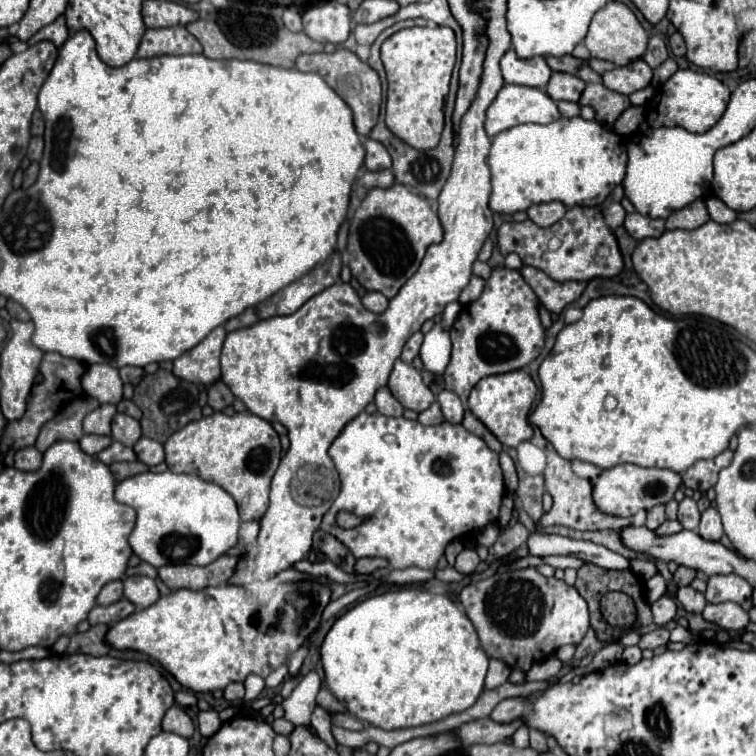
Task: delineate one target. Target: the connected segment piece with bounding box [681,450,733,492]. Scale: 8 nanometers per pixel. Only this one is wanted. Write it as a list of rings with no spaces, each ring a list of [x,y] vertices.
[[[725,450],[725,452],[721,452],[719,456],[715,456],[711,460],[699,460],[681,476],[683,484],[687,488],[691,488],[691,490],[707,492],[711,486],[715,486],[719,470],[729,466],[731,460],[733,460],[733,452],[731,450]]]

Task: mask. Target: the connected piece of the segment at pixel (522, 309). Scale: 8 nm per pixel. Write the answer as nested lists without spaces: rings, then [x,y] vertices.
[[[495,268],[491,272],[491,278],[485,284],[483,294],[475,302],[471,302],[469,306],[463,306],[461,314],[457,316],[455,324],[451,326],[453,352],[451,352],[451,362],[449,362],[447,370],[443,372],[445,388],[453,390],[461,398],[461,402],[465,404],[471,388],[481,378],[519,370],[525,364],[529,364],[531,360],[535,360],[541,354],[541,348],[545,344],[545,332],[543,332],[543,326],[541,326],[541,320],[537,314],[537,306],[539,306],[539,298],[533,294],[531,286],[523,280],[523,276],[517,270]]]

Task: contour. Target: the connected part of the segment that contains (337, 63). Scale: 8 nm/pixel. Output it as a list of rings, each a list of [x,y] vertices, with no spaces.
[[[341,48],[335,50],[333,54],[301,54],[297,58],[297,70],[301,72],[317,72],[325,78],[325,82],[347,102],[347,106],[353,110],[353,120],[355,120],[355,130],[361,136],[367,136],[371,128],[377,124],[379,116],[379,106],[381,106],[381,82],[379,76],[369,64],[361,62],[353,52]]]

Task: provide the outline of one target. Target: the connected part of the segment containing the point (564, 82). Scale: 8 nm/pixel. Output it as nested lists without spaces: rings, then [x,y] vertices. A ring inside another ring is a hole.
[[[553,74],[549,84],[547,84],[547,94],[551,100],[559,102],[559,100],[569,100],[569,102],[577,102],[581,92],[585,88],[585,82],[581,82],[581,78],[571,76],[571,74]]]

